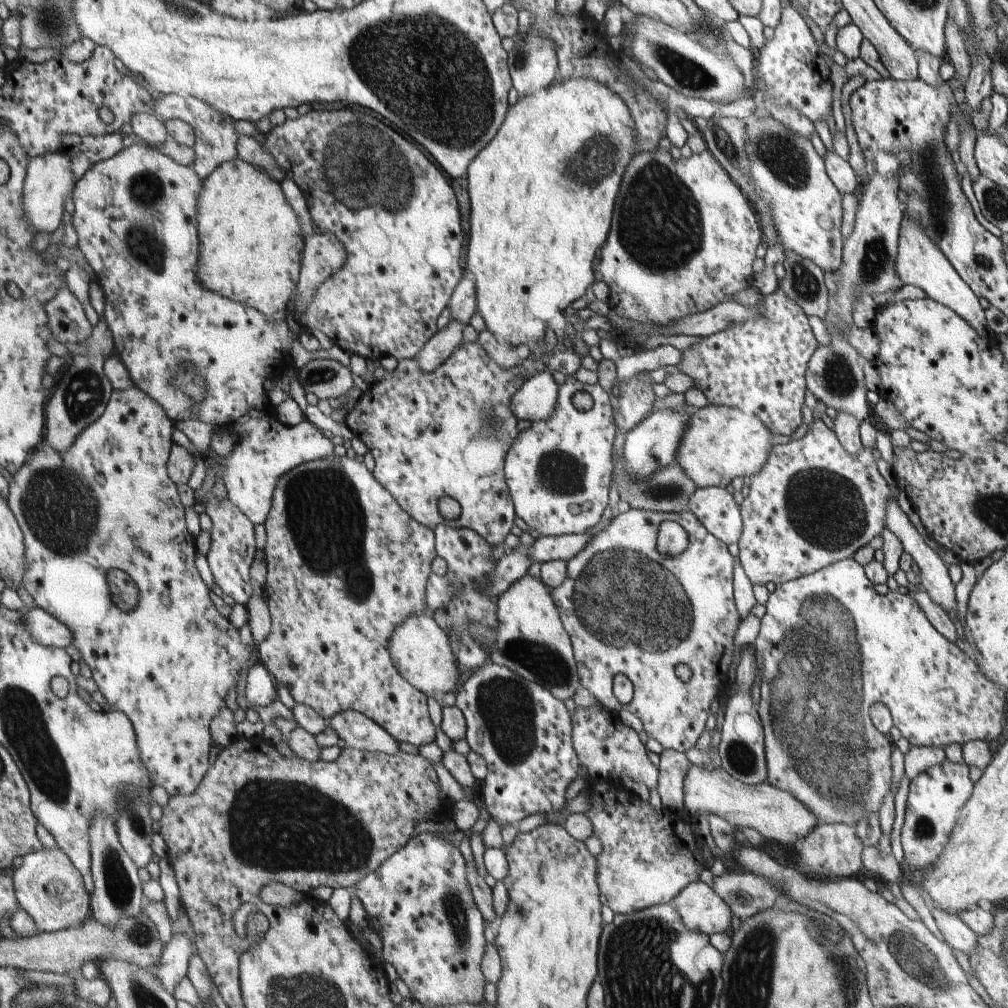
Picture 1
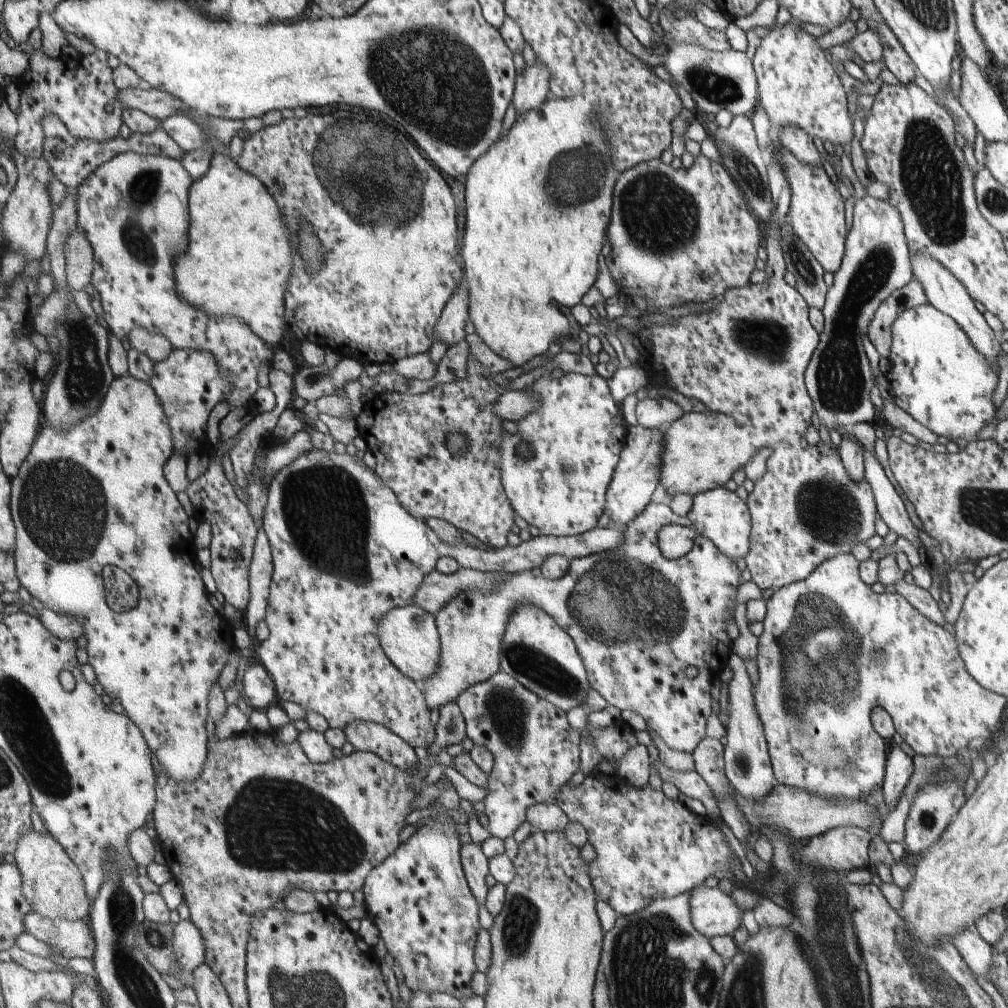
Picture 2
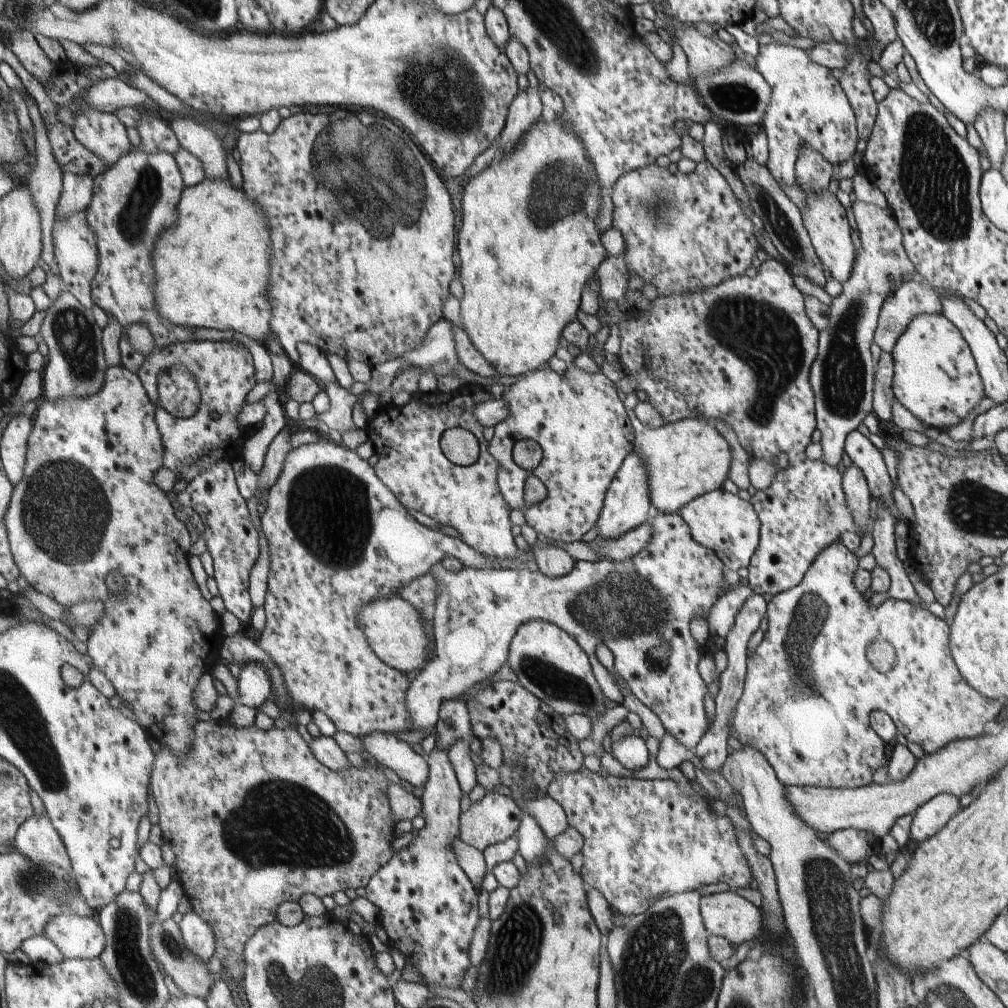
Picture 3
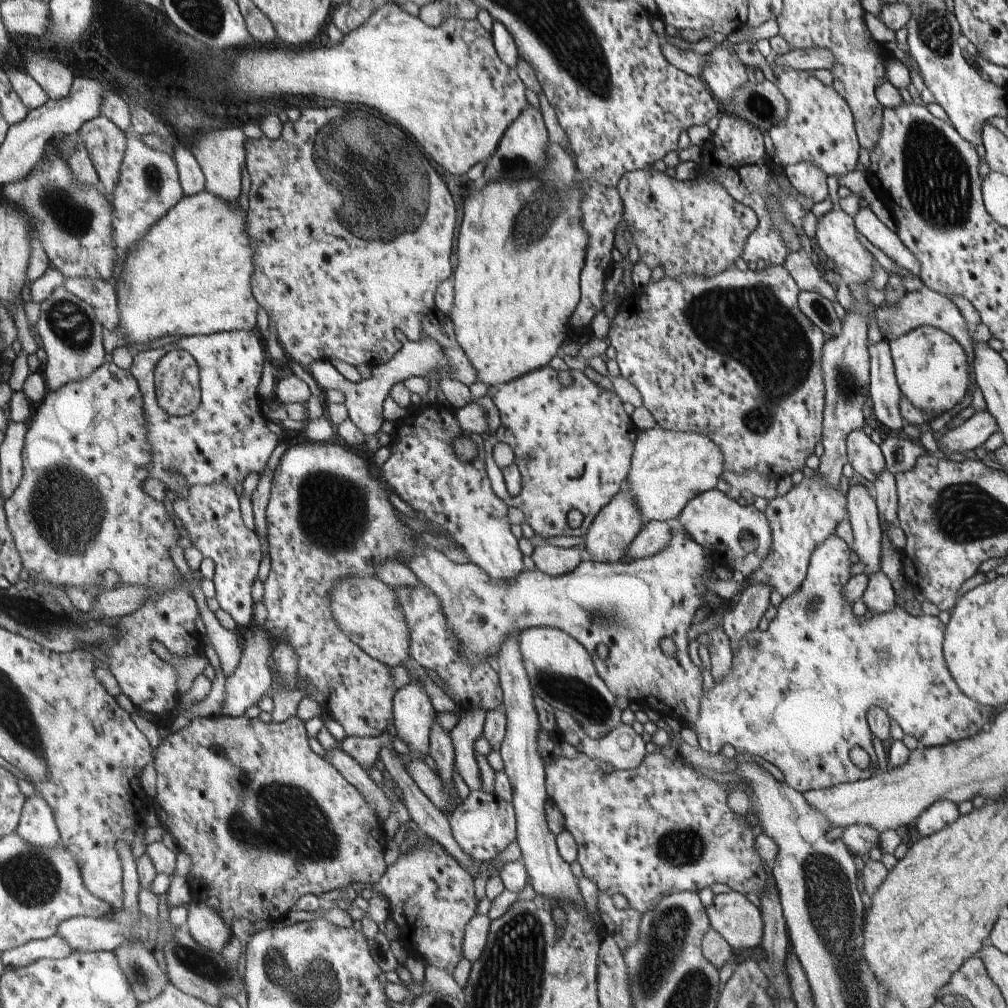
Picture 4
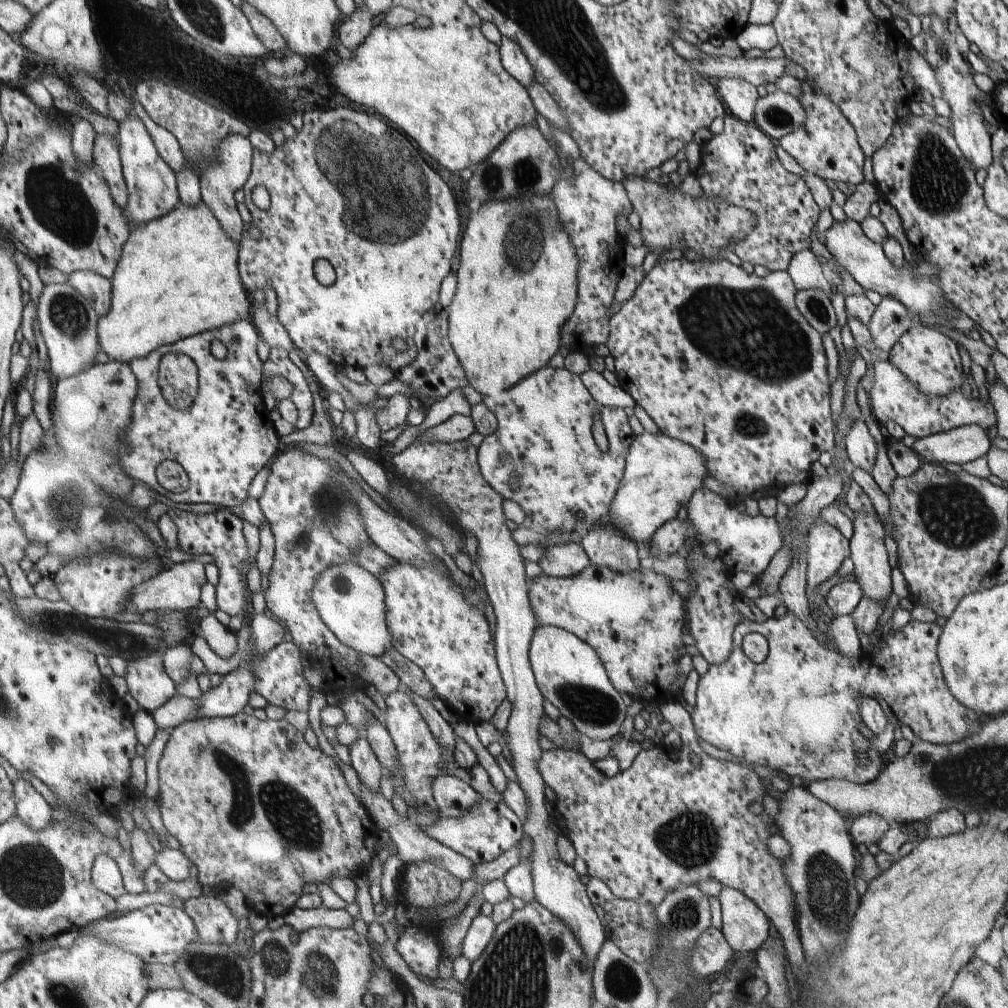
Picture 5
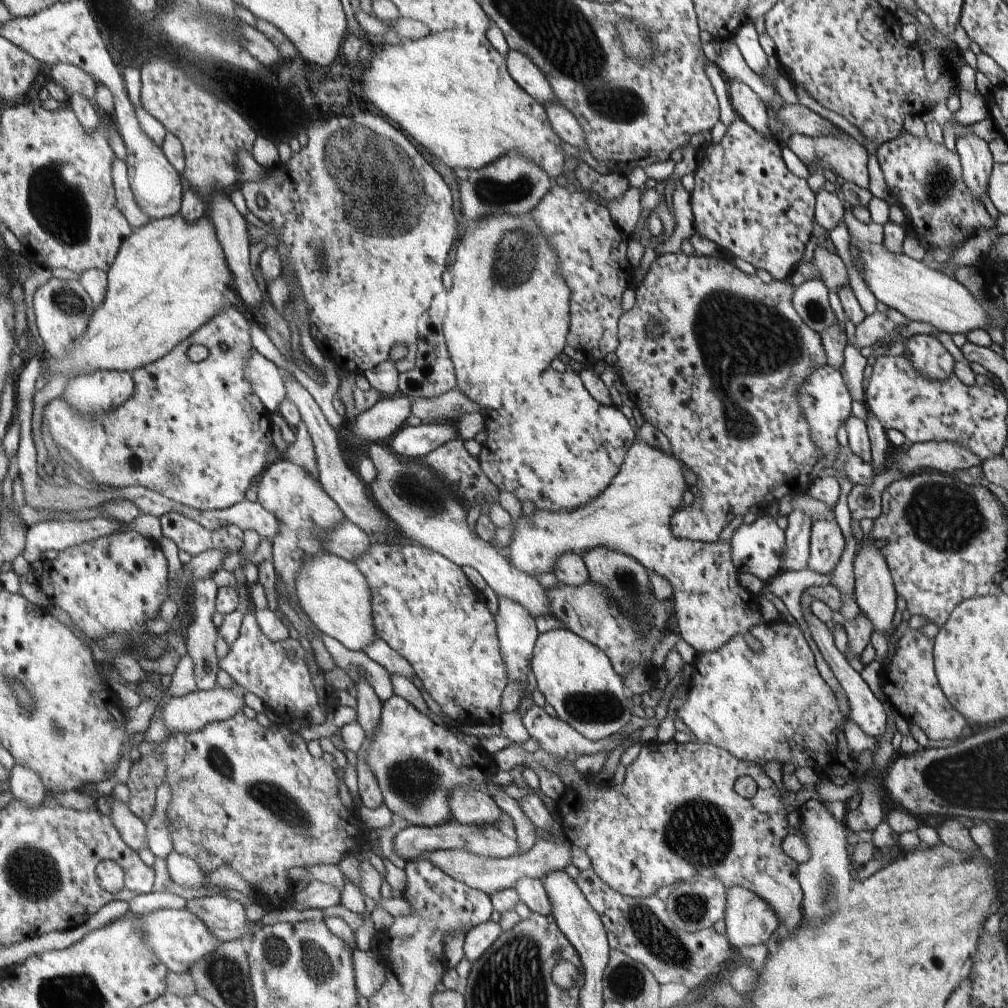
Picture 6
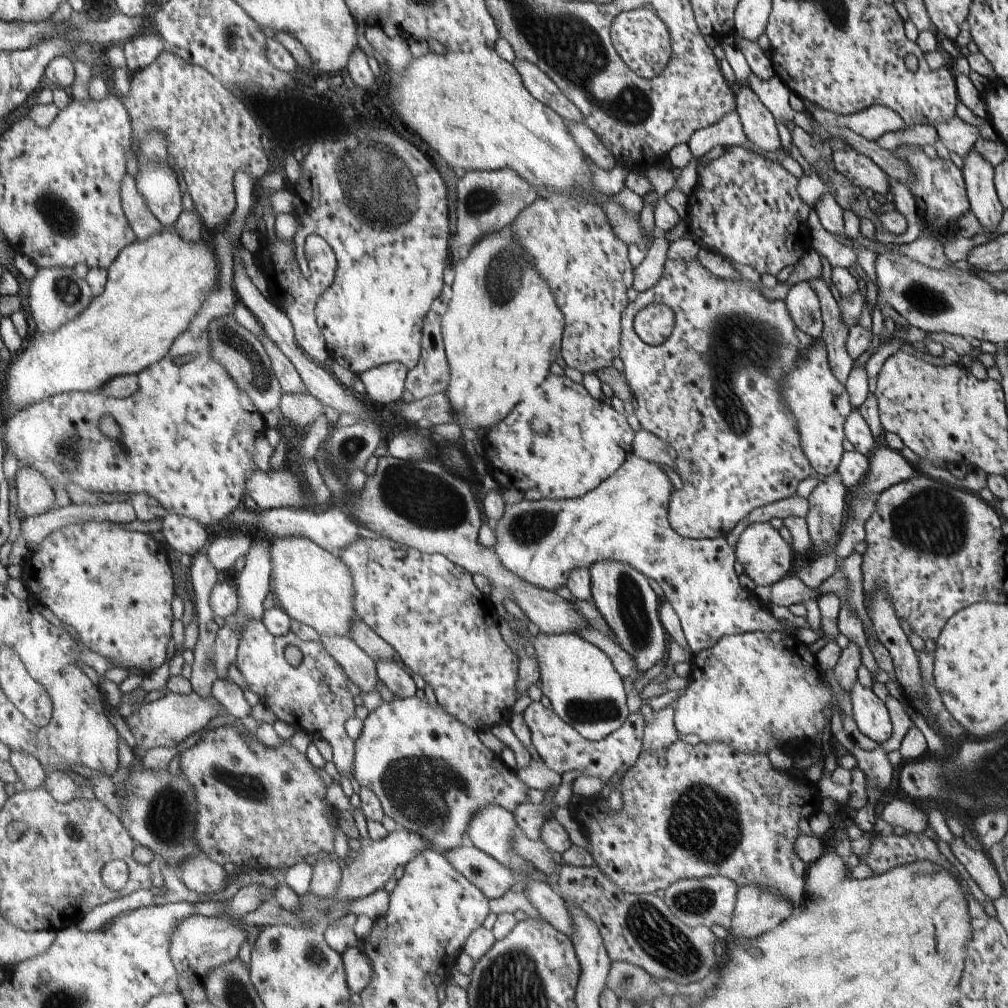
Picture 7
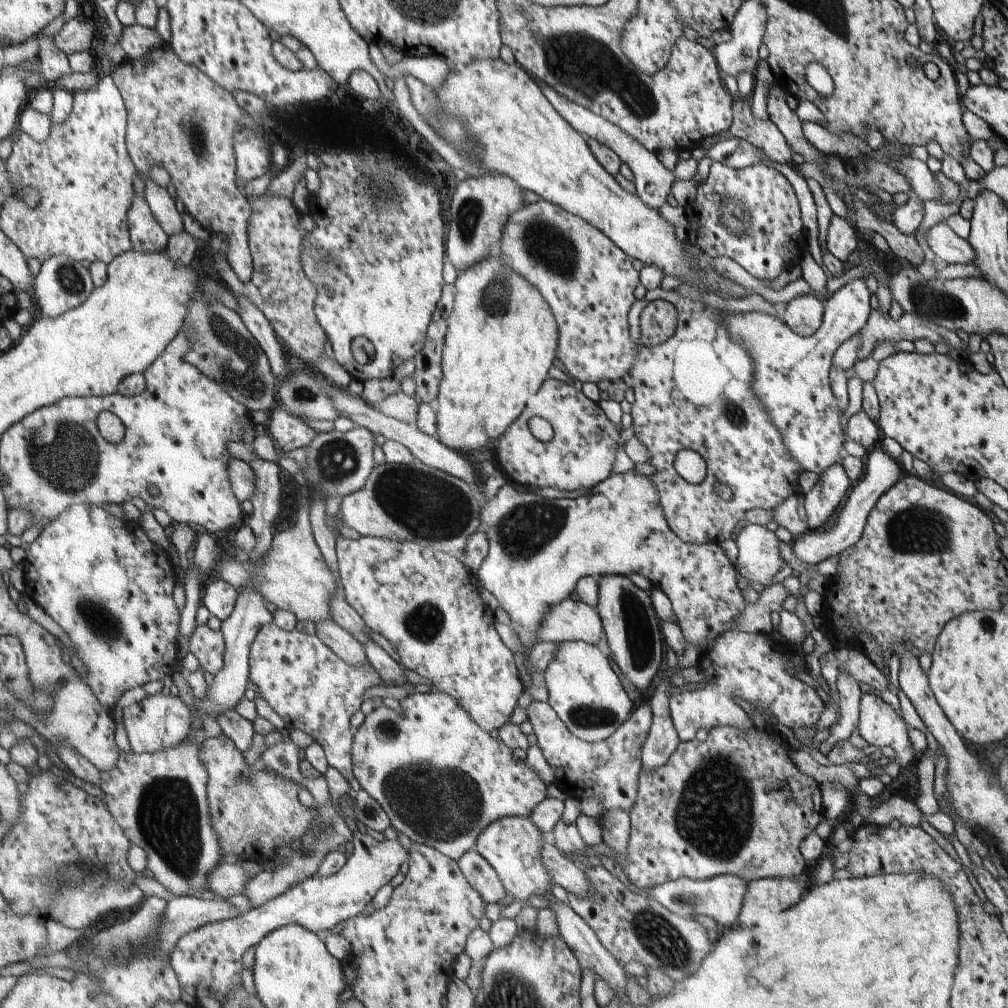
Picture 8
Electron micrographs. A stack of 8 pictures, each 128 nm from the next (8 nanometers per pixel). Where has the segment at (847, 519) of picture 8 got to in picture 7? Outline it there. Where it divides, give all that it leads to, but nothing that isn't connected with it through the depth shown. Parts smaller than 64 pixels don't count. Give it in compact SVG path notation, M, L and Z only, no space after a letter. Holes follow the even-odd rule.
M878 448L869 456L870 468L862 484L854 492L862 498L864 494L881 494L890 486L910 480L916 471L916 465L904 458L895 449Z

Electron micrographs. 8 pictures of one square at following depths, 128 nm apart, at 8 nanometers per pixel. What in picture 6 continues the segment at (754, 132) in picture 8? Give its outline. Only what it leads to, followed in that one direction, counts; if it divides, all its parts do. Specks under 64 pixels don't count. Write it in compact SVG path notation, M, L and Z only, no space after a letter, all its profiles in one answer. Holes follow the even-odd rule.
M734 81L730 86L730 100L736 116L755 132L764 139L777 138L769 128L768 106L746 84Z

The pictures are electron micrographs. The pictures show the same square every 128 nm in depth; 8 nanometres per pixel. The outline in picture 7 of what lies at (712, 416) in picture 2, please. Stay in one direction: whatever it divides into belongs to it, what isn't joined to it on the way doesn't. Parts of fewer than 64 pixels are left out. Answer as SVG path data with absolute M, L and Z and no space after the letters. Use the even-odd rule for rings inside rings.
M632 454L632 456L628 456L627 463L624 463L623 467L612 475L610 479L604 480L599 487L587 492L586 495L580 498L572 500L541 499L535 502L530 502L530 500L524 499L522 502L518 502L518 504L505 504L502 518L496 523L491 523L496 531L496 536L498 537L498 543L494 549L498 556L500 556L502 566L508 568L508 572L516 574L518 578L526 580L528 584L532 584L532 586L538 586L538 588L552 591L558 590L560 586L566 586L566 582L568 582L568 574L570 574L572 570L576 570L576 568L589 568L594 562L600 562L600 560L618 560L618 562L630 564L632 568L636 568L636 570L642 572L644 576L654 579L660 587L662 587L662 592L664 592L662 598L667 600L670 606L674 608L674 611L680 620L686 644L688 644L688 647L693 654L709 649L714 646L714 644L719 643L724 636L728 635L744 634L753 631L780 632L784 635L795 635L797 632L796 628L789 628L784 622L776 620L770 612L760 612L760 610L762 610L760 602L754 600L746 590L742 590L742 586L740 586L740 582L738 582L738 576L736 576L738 570L734 570L734 550L732 550L732 546L727 542L726 536L720 536L720 538L716 539L688 539L687 537L679 536L679 534L675 532L670 524L670 502L672 492L674 491L672 481L664 472L662 464L650 462Z

